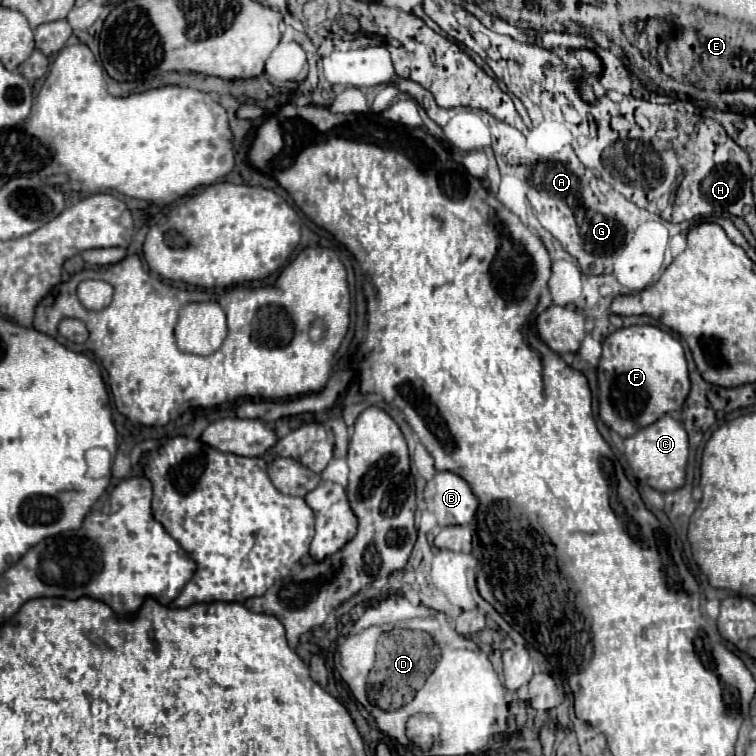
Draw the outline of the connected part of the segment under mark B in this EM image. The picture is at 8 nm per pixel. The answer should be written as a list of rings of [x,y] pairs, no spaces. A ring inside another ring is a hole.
[[[440,471],[426,483],[424,501],[440,527],[468,525],[480,507],[472,487],[452,471]]]

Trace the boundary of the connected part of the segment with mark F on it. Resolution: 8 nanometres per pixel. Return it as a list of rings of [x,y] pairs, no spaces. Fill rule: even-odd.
[[[654,325],[622,327],[602,343],[598,383],[600,417],[612,431],[626,439],[634,435],[636,429],[658,421],[658,417],[682,409],[690,393],[684,347],[668,331]]]

